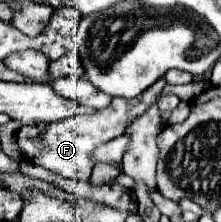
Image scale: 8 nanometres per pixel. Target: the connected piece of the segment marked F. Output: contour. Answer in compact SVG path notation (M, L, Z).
M160 78L156 80L156 84L152 84L150 88L146 88L146 92L142 92L140 96L132 98L132 100L124 100L124 98L112 98L112 104L108 108L96 110L94 114L88 116L74 116L68 120L60 120L60 122L52 122L46 126L22 126L16 134L18 146L24 152L26 160L40 164L64 178L70 180L80 180L80 182L88 182L90 174L92 174L92 152L96 146L124 134L124 128L142 112L146 112L158 98L160 90L164 88L166 80Z

